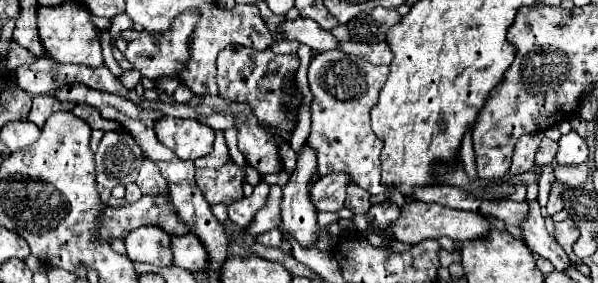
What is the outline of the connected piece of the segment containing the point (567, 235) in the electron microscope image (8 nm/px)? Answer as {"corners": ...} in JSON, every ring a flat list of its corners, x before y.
{"corners":[[570,218,555,224,555,240,563,246,563,250,567,252,571,262,579,262,579,258,573,254,573,244,577,242,577,238,579,238,579,230]]}

